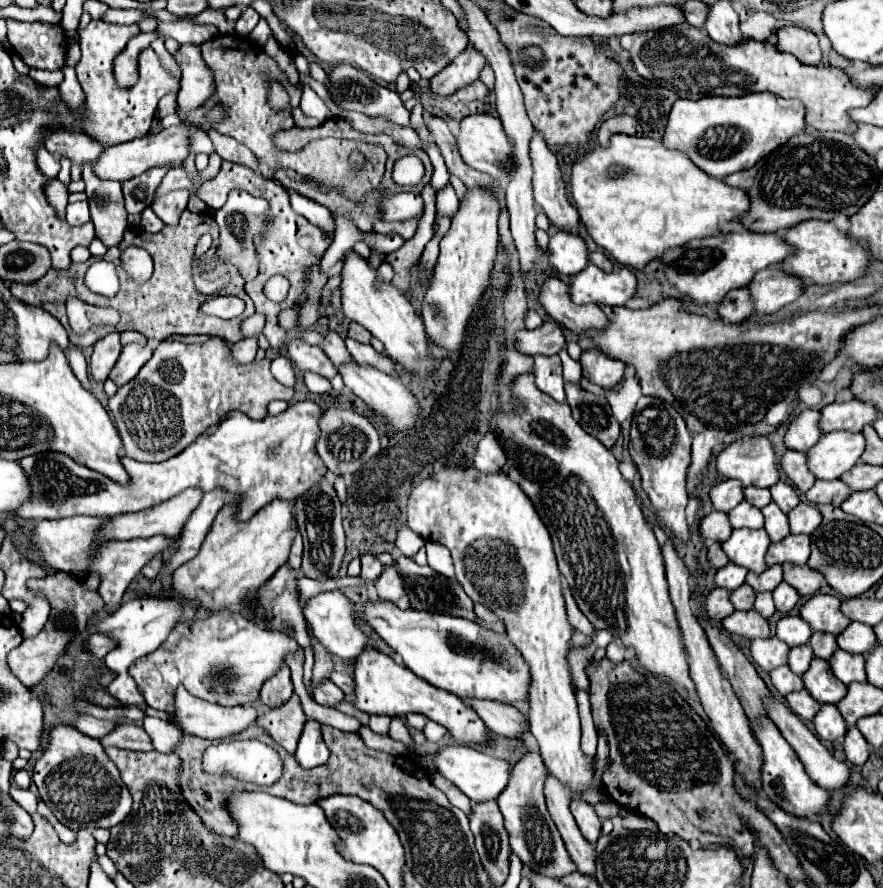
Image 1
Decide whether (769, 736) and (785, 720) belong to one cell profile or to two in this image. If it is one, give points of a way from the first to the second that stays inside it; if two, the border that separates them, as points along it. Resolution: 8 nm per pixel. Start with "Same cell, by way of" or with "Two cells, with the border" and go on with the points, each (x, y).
Two cells, with the border (769, 719), (780, 730), (786, 742), (792, 747), (792, 750), (796, 752), (806, 774), (820, 788), (825, 788), (828, 791)

